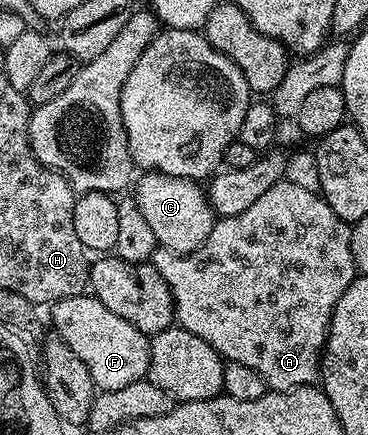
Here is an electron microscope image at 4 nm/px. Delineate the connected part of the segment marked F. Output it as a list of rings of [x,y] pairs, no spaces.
[[[92,293],[72,295],[52,304],[52,330],[75,353],[79,361],[87,365],[87,373],[91,373],[91,381],[98,392],[111,389],[123,389],[127,385],[142,382],[148,376],[151,353],[149,352],[150,336],[145,335],[131,321],[123,321],[103,305]]]

